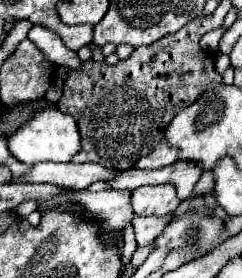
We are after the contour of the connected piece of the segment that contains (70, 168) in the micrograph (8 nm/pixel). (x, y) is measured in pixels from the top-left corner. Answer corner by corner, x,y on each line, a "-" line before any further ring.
41,163
33,165
31,173
21,177
23,183
53,183
61,187
71,189
87,189
95,181
107,181
109,177
115,177
119,171
105,169
103,165
75,165
75,163

